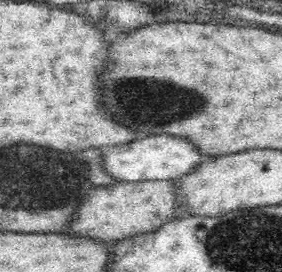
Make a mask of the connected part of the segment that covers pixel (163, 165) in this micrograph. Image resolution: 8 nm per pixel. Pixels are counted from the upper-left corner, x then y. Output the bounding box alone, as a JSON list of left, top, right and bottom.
[102,134,202,182]

